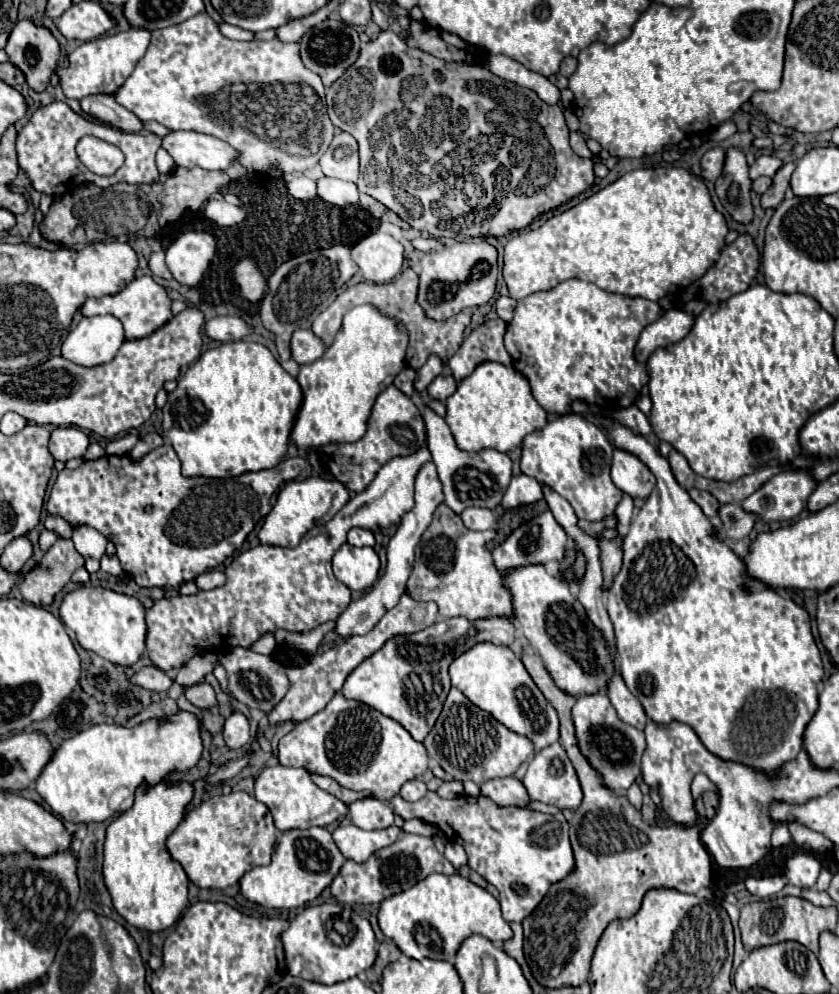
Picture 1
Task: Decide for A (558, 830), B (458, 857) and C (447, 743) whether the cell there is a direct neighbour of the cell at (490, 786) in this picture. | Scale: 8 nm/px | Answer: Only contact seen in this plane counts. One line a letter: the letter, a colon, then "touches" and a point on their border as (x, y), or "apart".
A: touches (501, 805)
B: apart
C: touches (494, 777)

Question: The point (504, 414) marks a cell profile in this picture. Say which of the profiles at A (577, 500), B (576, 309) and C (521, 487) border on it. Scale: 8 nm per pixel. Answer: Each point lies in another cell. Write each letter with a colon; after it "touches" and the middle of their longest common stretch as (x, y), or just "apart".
A: touches (533, 431)
B: touches (530, 390)
C: apart

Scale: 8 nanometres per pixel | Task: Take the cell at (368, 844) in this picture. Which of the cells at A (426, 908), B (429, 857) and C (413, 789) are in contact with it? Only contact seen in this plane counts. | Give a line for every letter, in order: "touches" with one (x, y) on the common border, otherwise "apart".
A: apart
B: touches (374, 852)
C: apart

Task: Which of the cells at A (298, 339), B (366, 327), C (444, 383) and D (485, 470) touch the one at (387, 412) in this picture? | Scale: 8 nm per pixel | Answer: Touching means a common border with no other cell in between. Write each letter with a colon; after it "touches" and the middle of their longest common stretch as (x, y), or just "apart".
A: apart
B: touches (366, 424)
C: apart
D: touches (424, 425)

